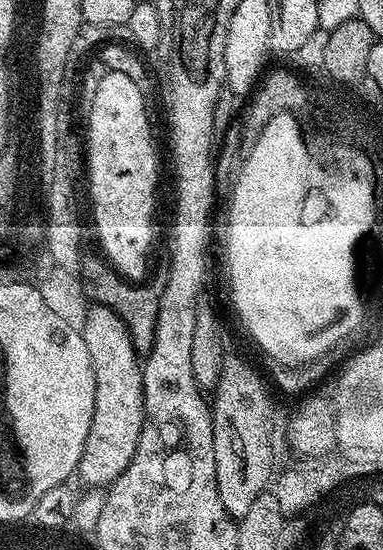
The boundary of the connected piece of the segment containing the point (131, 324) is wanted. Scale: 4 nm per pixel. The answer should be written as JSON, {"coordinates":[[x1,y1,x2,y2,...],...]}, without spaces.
{"coordinates":[[90,262,81,267,79,277,86,300,109,307,109,311,113,311,117,319,125,323,125,331,129,331,129,339,133,343,135,352,140,355,150,353,157,331,157,311,161,303,161,291,165,291,166,276,159,275,155,278,152,276,142,283,132,283,122,273,115,272,114,268]]}

